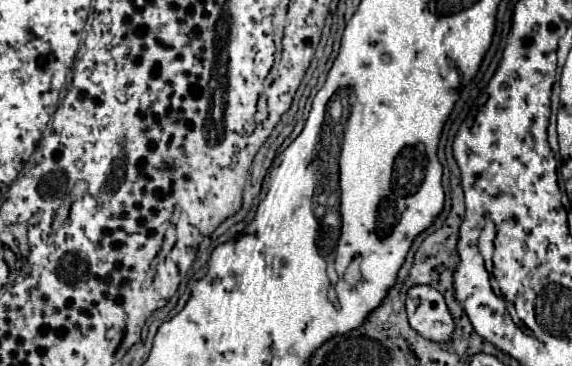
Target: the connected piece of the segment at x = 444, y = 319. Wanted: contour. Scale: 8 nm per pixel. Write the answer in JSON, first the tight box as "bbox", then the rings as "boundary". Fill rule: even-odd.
{"bbox":[406,285,454,343],"boundary":[[[414,285],[408,289],[406,313],[412,329],[430,341],[444,343],[454,331],[454,321],[444,297],[430,285]]]}

